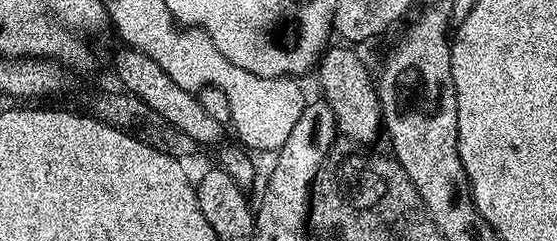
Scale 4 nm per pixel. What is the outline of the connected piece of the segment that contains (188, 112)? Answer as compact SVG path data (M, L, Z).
M122 47L119 50L114 57L114 73L118 76L119 83L122 84L119 86L125 92L148 103L148 107L152 107L156 115L164 115L164 119L168 119L172 127L184 131L184 135L188 135L188 139L192 139L195 146L214 144L217 146L223 140L221 137L224 127L216 123L216 119L210 118L204 111L204 107L200 107L197 96L191 90L180 87L171 77L164 75L164 70L156 67L156 63L148 59L148 55L129 47Z

